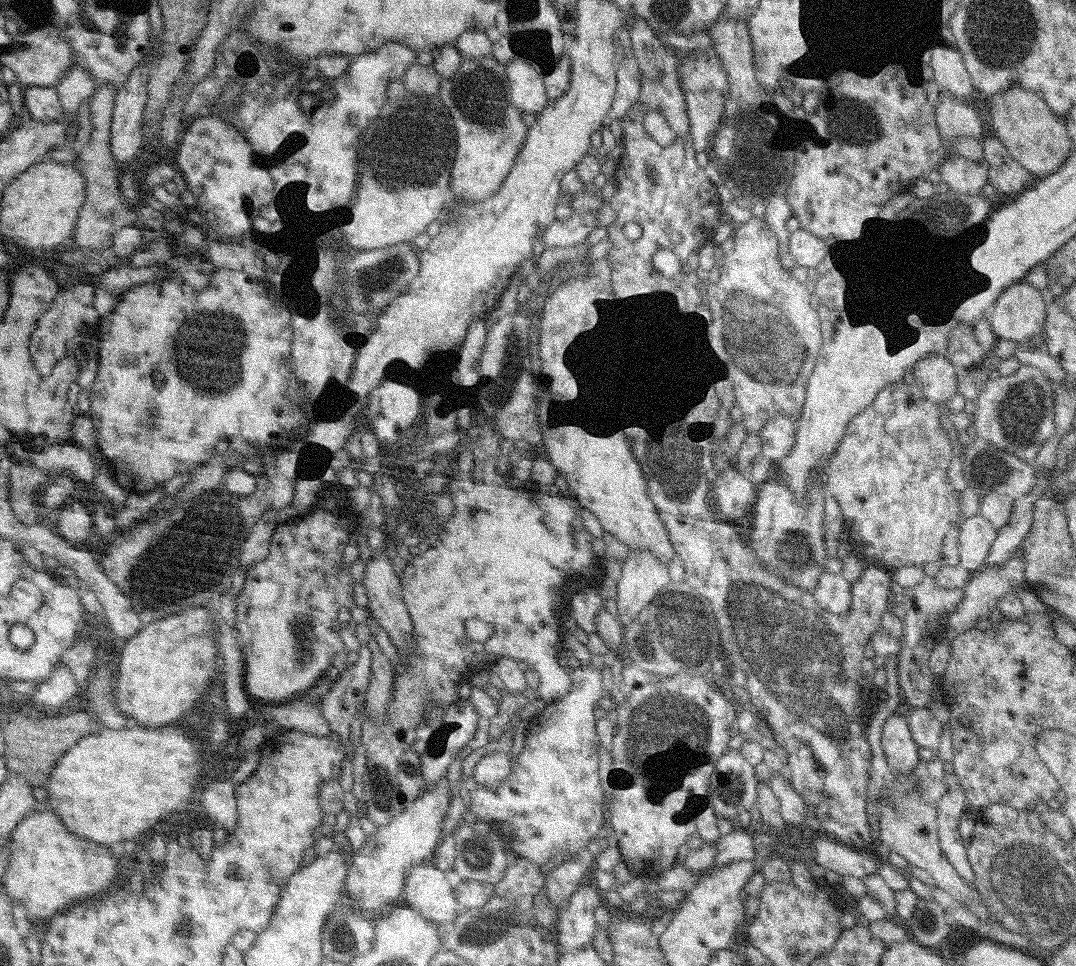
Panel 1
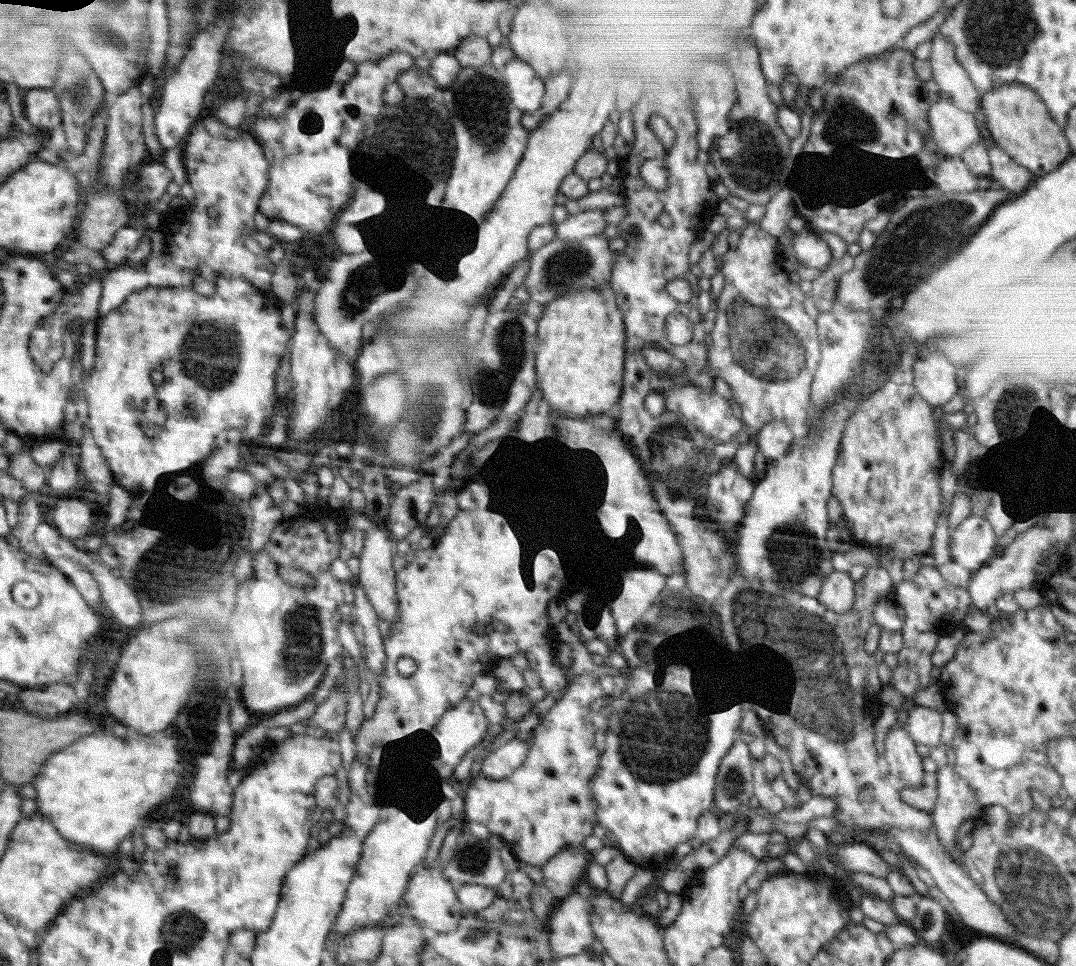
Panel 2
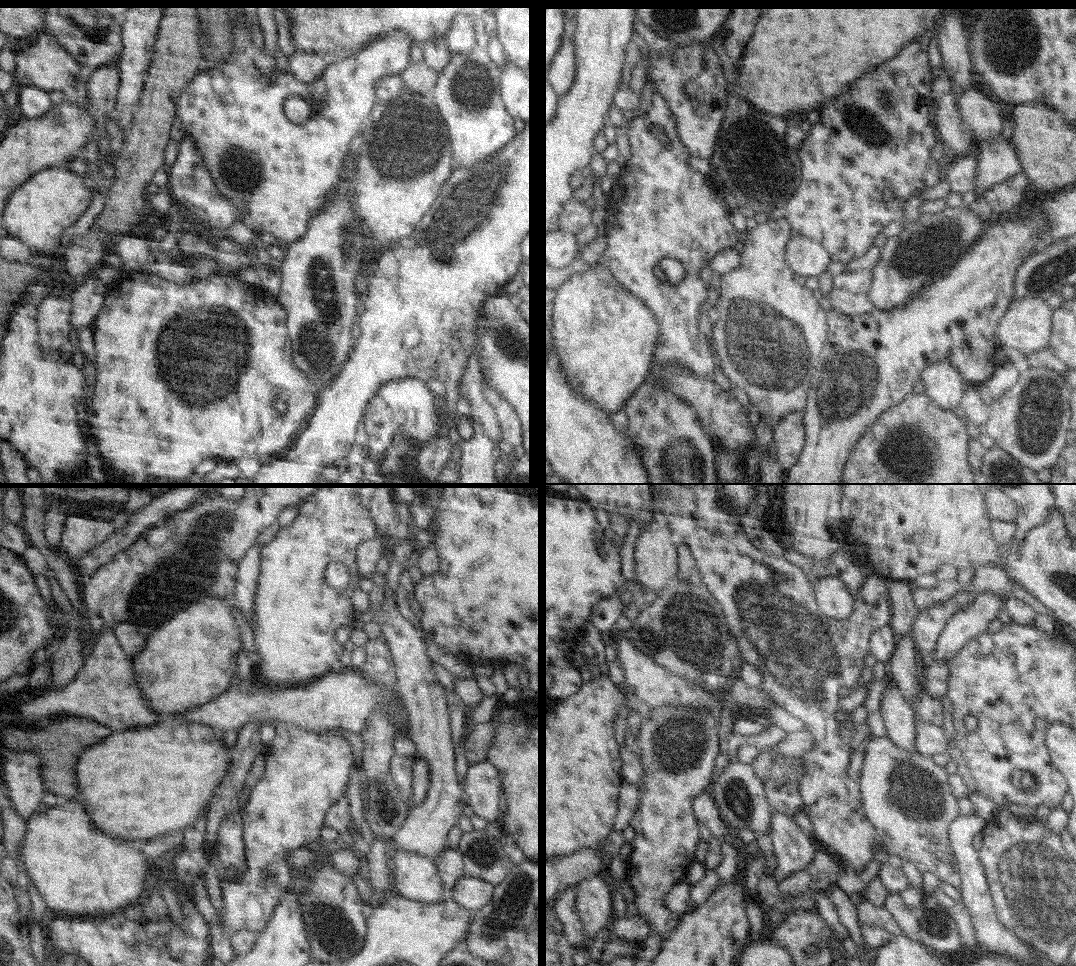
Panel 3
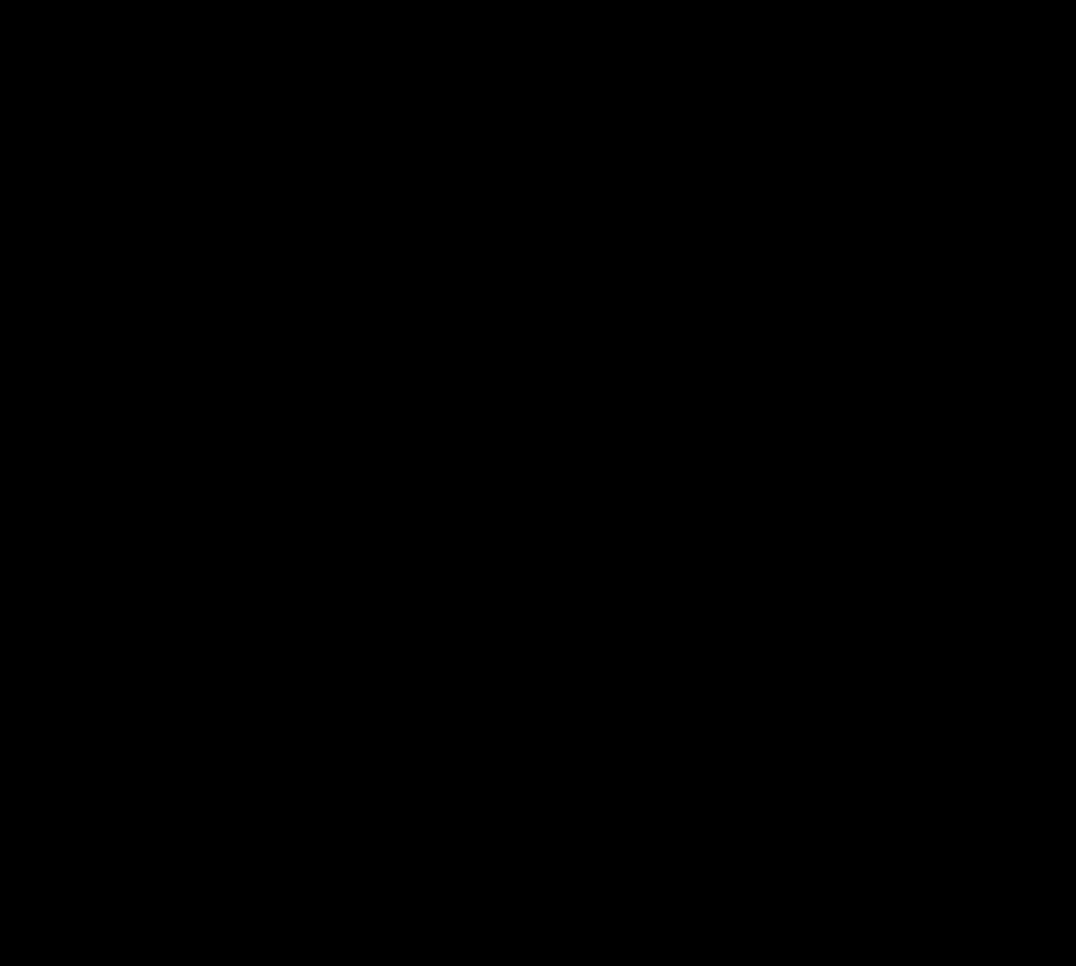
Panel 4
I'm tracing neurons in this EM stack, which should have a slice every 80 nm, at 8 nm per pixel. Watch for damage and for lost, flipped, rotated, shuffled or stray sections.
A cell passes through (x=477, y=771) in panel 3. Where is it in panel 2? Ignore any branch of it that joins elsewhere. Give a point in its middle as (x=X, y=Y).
(x=501, y=763)

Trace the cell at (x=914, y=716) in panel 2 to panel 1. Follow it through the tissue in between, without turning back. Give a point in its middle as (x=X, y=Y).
(x=923, y=725)

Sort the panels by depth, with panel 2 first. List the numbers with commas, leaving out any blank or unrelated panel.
2, 1, 3

